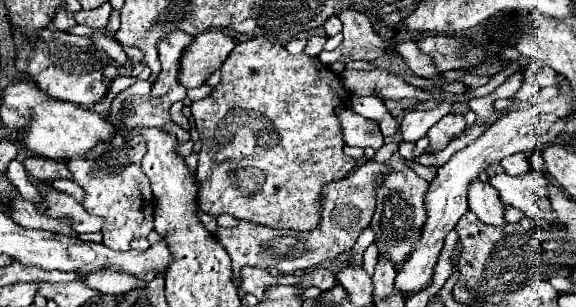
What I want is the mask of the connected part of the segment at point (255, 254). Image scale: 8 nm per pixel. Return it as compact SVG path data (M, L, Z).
M364 162L350 176L338 182L328 182L320 194L320 206L322 206L320 224L310 232L274 230L270 226L262 226L250 220L240 220L240 224L234 228L218 228L214 236L232 258L234 284L236 286L240 284L238 270L242 266L258 266L258 268L274 266L282 270L284 274L292 274L294 270L306 270L326 260L334 260L338 254L350 250L356 244L356 238L360 236L362 228L366 228L372 220L374 206L376 206L374 196L378 188L378 176L382 172L390 172L388 166L378 164L378 162Z

